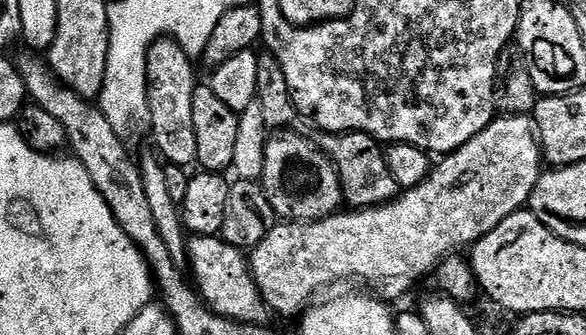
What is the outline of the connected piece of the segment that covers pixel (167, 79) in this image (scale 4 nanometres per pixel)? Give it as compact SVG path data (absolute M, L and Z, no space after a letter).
M160 38L152 45L146 56L146 72L148 73L148 117L147 125L152 125L152 142L155 153L169 166L191 167L198 156L198 139L194 132L194 92L198 85L194 60L184 47L172 38Z

